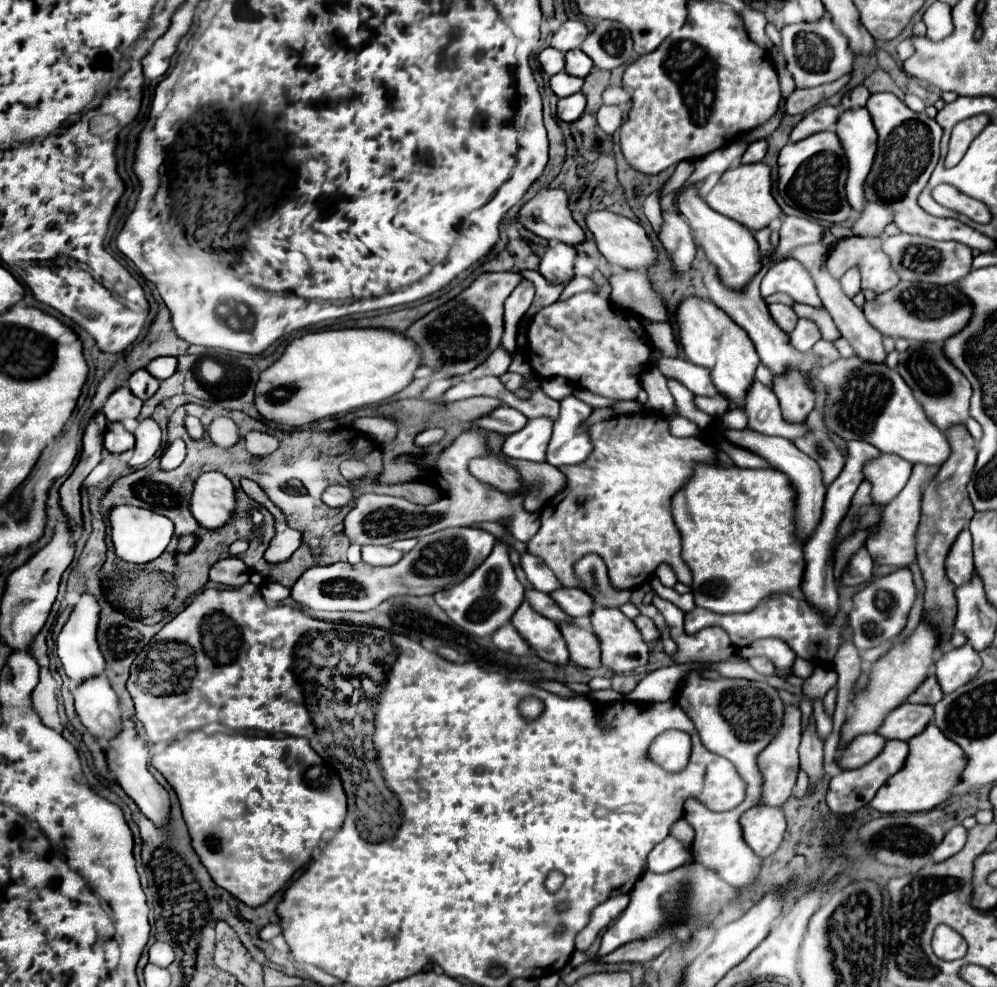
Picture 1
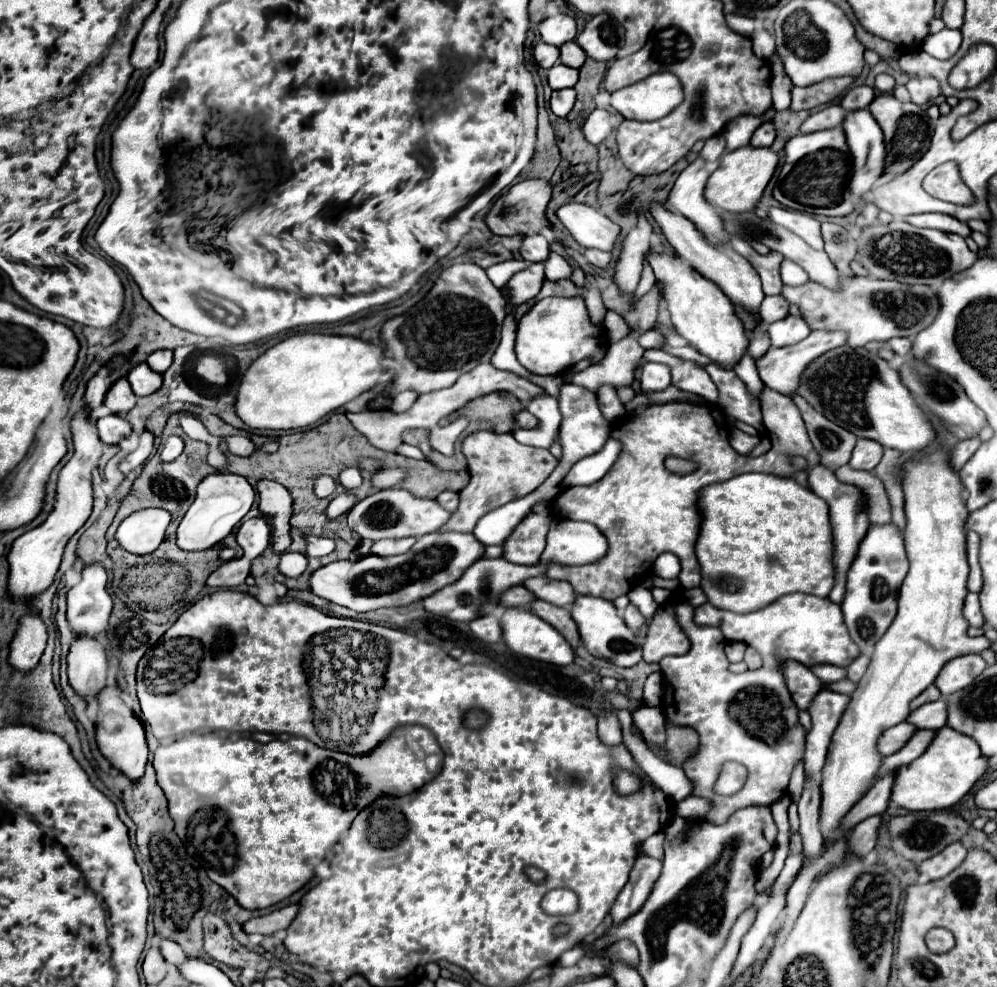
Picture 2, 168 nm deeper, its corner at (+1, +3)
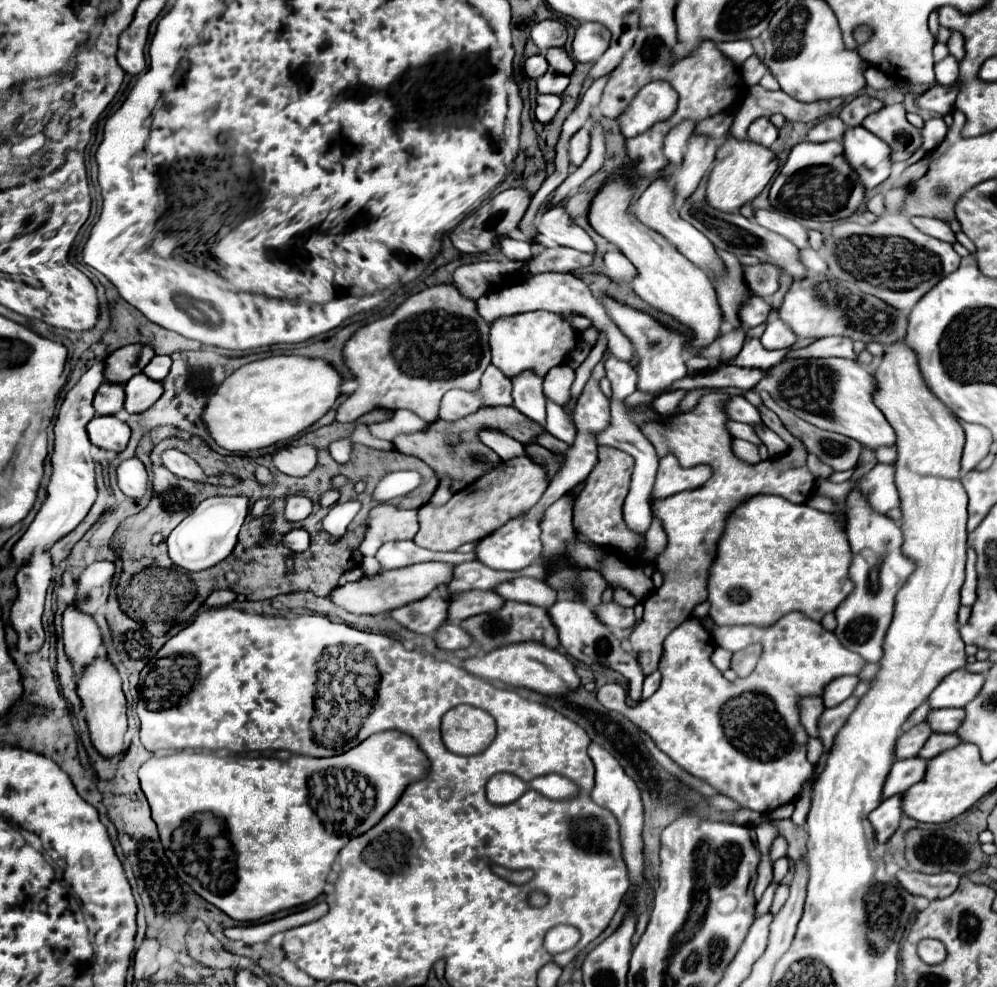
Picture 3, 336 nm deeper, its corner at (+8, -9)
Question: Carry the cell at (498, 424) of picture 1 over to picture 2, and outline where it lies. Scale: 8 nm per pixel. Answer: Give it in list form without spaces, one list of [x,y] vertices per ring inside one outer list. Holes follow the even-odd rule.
[[[519,410],[515,414],[515,422],[517,422],[519,428],[533,428],[533,426],[537,426],[537,418],[533,414],[529,414],[527,410]]]

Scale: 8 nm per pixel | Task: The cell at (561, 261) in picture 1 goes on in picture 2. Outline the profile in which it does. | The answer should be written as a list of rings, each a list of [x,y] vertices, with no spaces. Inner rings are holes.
[[[537,234],[537,236],[527,236],[523,240],[521,256],[525,262],[545,262],[549,254],[551,254],[551,242],[545,236]]]

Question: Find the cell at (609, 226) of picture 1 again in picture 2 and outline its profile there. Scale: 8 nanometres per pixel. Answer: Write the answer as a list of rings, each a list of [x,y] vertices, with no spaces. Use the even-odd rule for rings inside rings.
[[[565,204],[557,210],[557,216],[571,232],[571,236],[585,248],[611,252],[615,240],[621,236],[619,224],[607,220],[603,212],[587,204]]]

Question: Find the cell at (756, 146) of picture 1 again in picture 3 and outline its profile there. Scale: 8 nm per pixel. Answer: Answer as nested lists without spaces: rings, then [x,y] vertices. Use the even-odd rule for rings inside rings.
[[[762,116],[762,118],[756,118],[750,124],[748,138],[752,142],[758,142],[758,144],[764,144],[764,146],[772,146],[772,142],[778,138],[778,128],[770,122],[770,116]]]

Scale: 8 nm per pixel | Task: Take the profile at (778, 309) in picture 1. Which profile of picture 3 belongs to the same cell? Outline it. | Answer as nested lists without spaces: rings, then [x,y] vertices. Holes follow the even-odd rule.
[[[752,296],[752,298],[742,302],[742,306],[738,310],[738,320],[746,328],[754,328],[754,326],[758,326],[758,324],[762,324],[766,320],[768,312],[770,312],[770,306],[762,298]]]

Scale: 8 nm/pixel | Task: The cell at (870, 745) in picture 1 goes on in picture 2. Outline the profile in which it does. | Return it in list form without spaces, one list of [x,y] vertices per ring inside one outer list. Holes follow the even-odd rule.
[[[901,722],[901,724],[889,728],[889,730],[883,732],[883,734],[879,736],[879,740],[877,740],[877,750],[879,750],[879,754],[891,756],[893,752],[897,752],[897,750],[911,738],[913,732],[915,732],[915,728],[913,728],[911,724],[907,724],[907,722]]]

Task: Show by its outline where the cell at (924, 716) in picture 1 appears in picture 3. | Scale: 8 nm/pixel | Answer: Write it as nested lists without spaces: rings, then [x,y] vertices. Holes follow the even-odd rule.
[[[944,708],[944,710],[932,710],[928,714],[928,724],[934,732],[956,732],[964,720],[962,708]]]

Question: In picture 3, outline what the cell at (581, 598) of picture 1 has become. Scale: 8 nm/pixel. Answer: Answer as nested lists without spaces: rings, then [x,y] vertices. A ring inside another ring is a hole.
[[[520,576],[520,580],[510,580],[510,582],[498,584],[494,588],[494,592],[498,596],[502,596],[504,600],[518,600],[518,602],[544,606],[544,608],[548,608],[550,604],[554,604],[558,600],[556,592],[546,582],[540,582],[540,580],[528,578],[528,576]]]

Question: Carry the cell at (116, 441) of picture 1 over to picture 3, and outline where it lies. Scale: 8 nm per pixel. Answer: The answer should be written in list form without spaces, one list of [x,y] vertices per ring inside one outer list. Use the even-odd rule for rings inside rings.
[[[96,416],[86,426],[90,442],[104,450],[122,452],[130,438],[130,428],[116,416]]]

